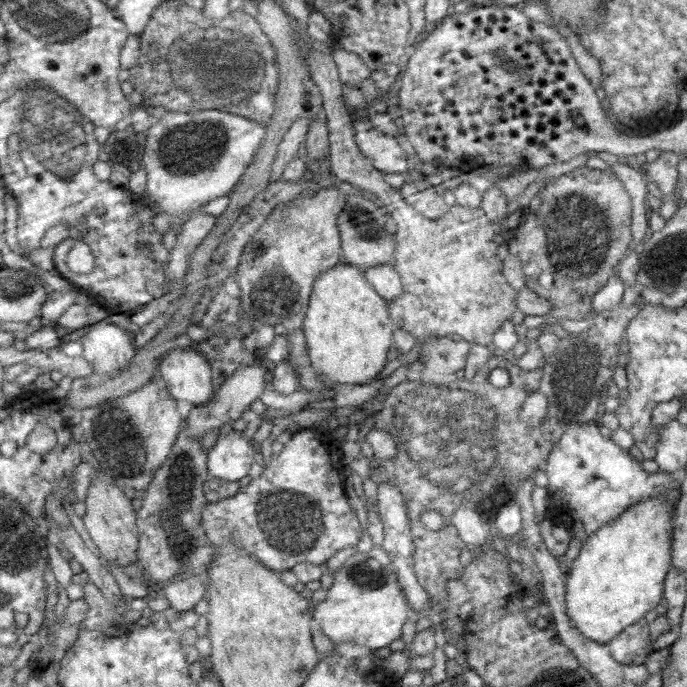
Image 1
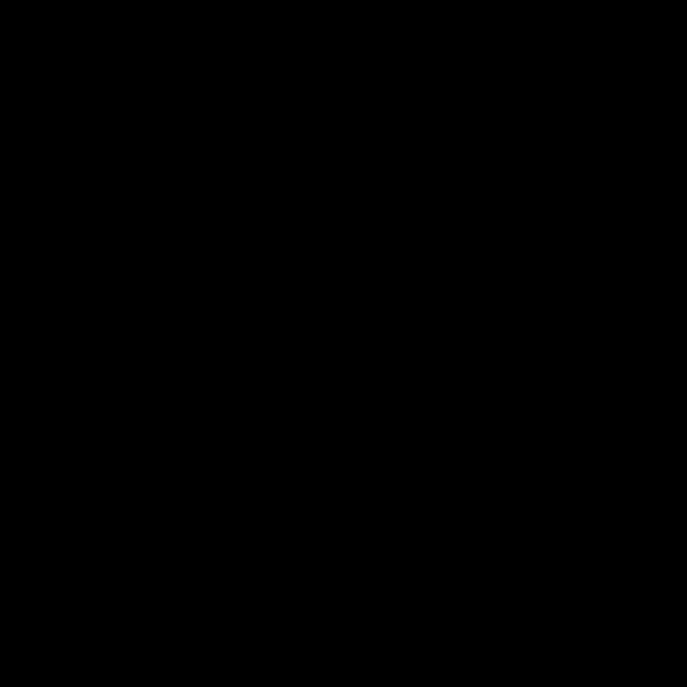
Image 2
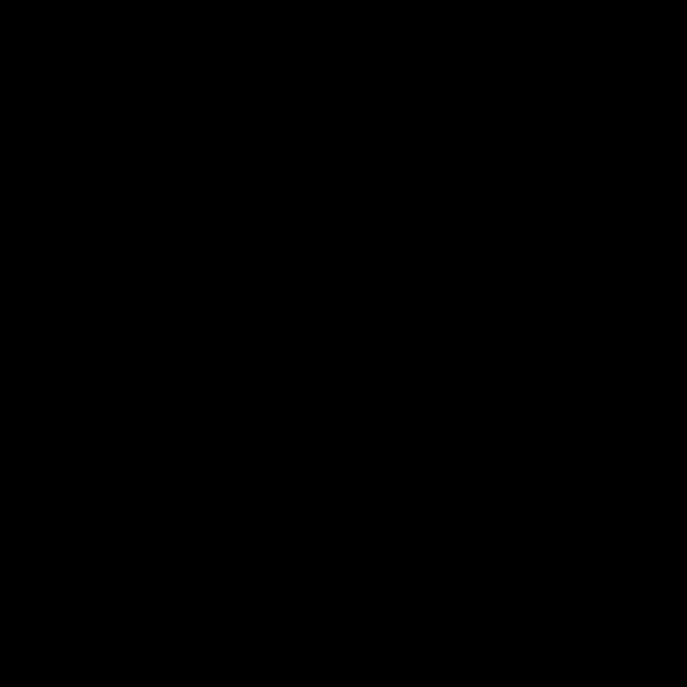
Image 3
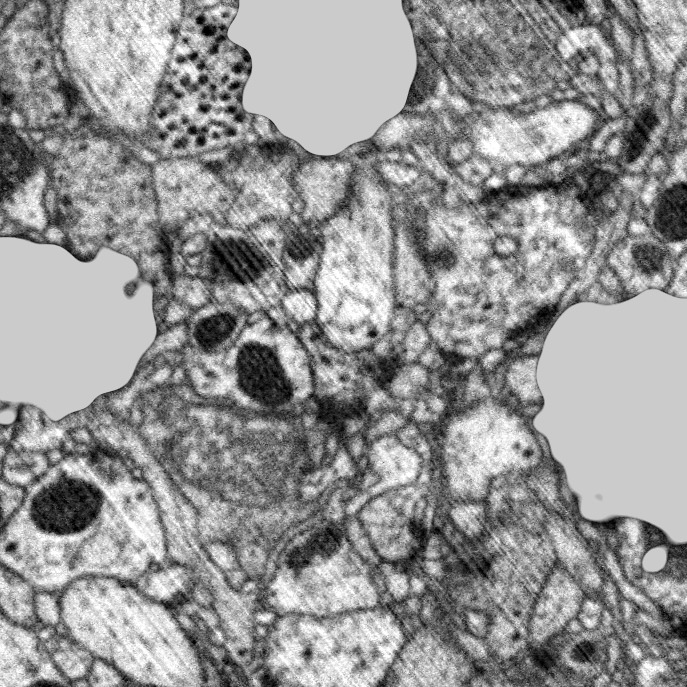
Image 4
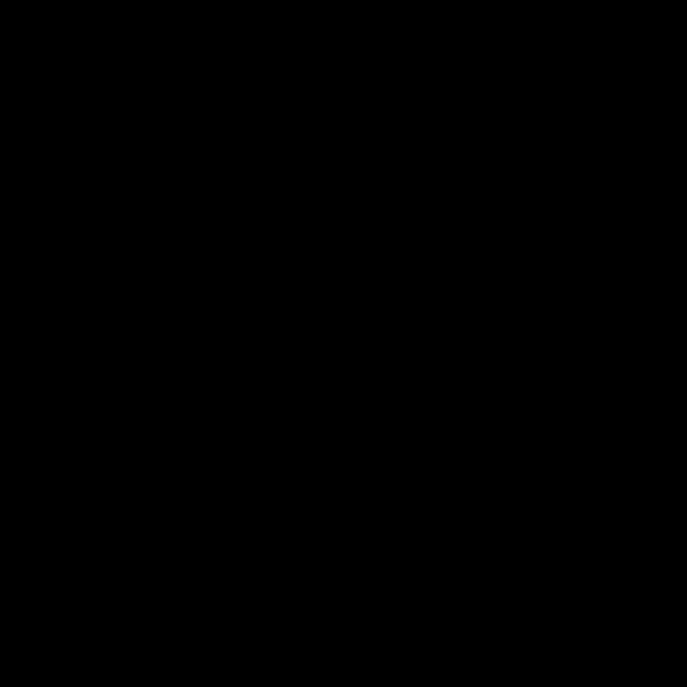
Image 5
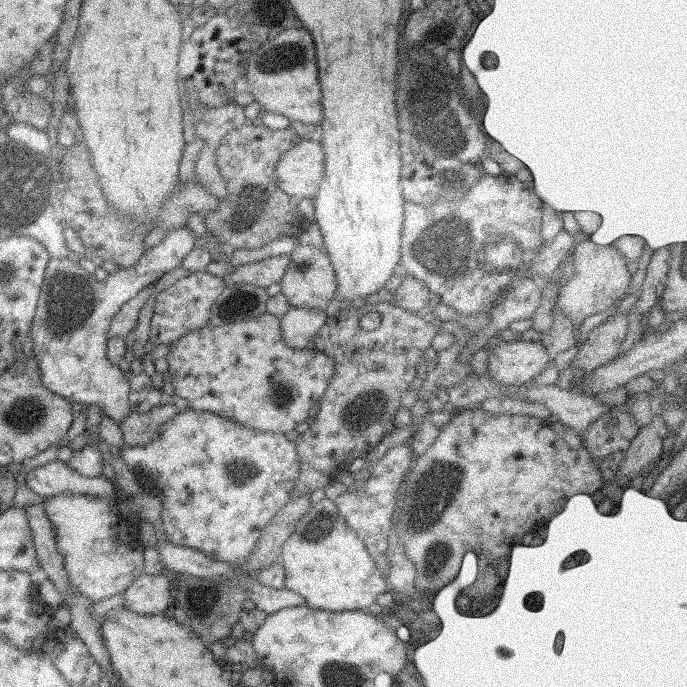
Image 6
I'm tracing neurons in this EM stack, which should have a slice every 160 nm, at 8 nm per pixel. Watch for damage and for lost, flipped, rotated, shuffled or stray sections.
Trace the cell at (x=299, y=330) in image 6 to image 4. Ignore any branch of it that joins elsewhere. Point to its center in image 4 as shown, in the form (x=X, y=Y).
(x=300, y=305)

